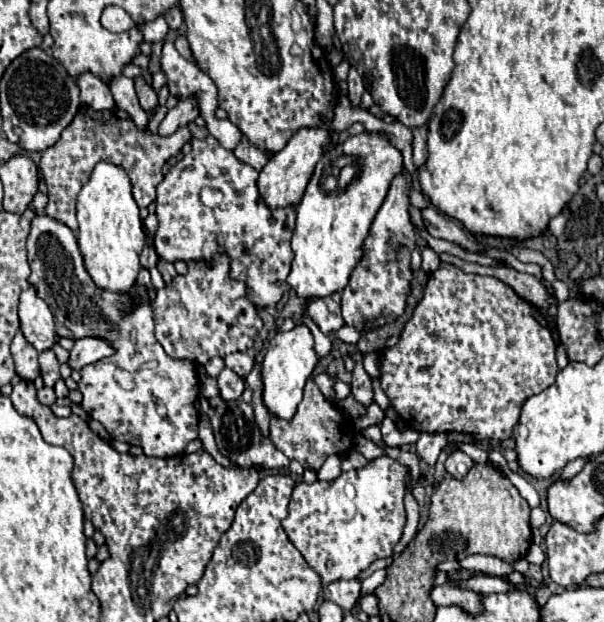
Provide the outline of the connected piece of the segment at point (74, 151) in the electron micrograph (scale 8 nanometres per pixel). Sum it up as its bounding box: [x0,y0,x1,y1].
[41,105,191,231]

